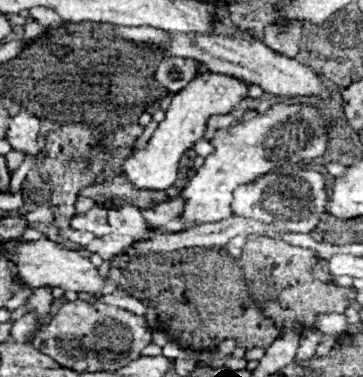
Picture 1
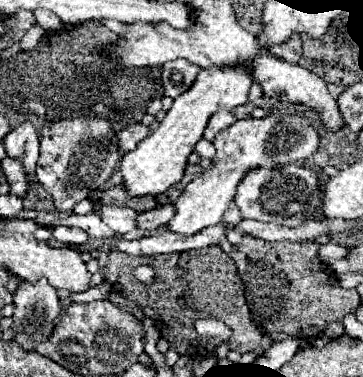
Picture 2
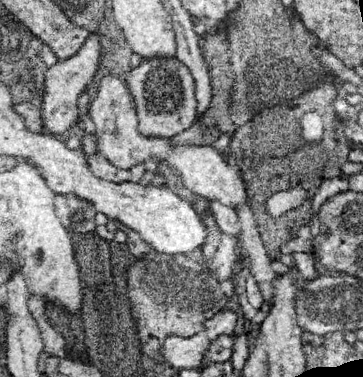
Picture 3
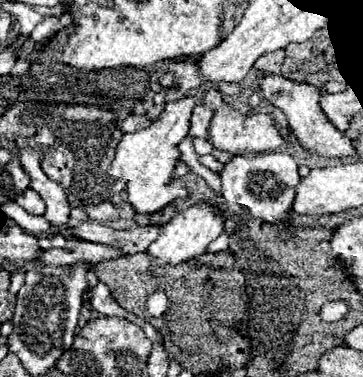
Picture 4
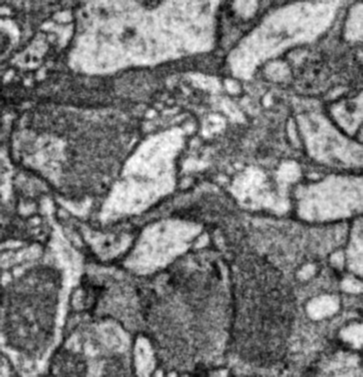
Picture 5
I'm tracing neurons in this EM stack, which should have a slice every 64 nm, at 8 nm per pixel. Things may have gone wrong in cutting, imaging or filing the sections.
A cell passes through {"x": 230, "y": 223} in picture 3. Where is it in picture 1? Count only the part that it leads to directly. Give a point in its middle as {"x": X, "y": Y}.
{"x": 160, "y": 216}

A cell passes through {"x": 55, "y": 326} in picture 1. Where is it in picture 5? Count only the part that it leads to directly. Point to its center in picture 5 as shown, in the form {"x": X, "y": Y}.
{"x": 95, "y": 362}

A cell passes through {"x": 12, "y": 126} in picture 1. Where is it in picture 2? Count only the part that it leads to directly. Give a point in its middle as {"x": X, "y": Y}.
{"x": 22, "y": 143}

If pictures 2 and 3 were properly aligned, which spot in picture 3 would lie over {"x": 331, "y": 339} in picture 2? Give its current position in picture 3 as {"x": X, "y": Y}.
{"x": 294, "y": 8}

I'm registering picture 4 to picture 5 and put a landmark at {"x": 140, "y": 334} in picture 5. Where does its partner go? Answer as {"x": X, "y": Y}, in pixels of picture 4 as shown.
{"x": 152, "y": 338}

